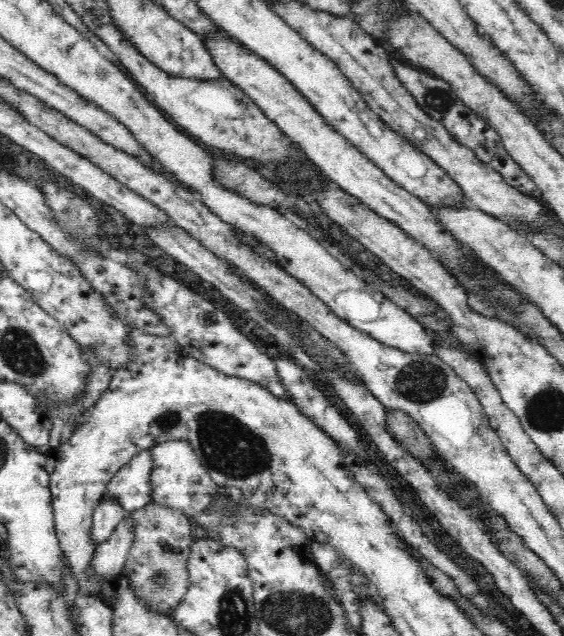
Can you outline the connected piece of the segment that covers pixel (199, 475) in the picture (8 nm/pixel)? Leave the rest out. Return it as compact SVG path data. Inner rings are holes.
M169 439L161 441L152 448L154 459L151 481L155 503L176 507L181 510L192 523L198 515L215 499L219 486L212 480L209 472L199 461L193 446L185 439Z

